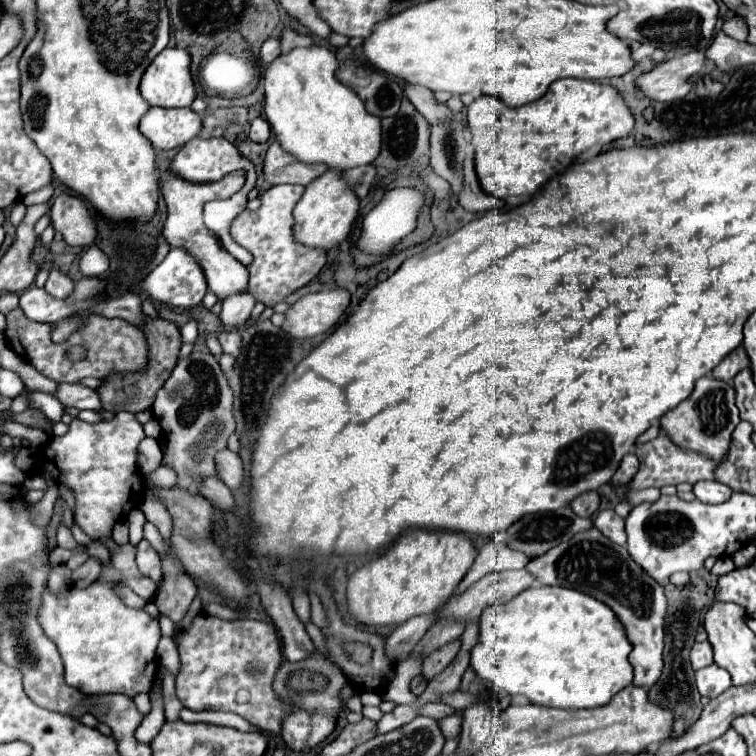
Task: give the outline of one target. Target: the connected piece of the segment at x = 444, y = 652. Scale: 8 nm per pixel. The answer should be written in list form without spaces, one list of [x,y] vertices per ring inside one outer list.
[[[461,640],[451,642],[449,646],[443,646],[441,650],[433,652],[433,654],[423,662],[423,676],[425,676],[425,680],[433,680],[437,674],[441,674],[441,672],[453,662],[453,658],[457,656],[459,648],[461,648]]]

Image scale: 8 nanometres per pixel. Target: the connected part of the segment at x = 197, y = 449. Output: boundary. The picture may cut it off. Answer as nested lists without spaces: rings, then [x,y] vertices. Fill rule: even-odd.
[[[191,352],[181,358],[167,382],[157,390],[151,410],[167,440],[163,462],[171,464],[181,476],[177,484],[193,486],[193,476],[217,476],[213,458],[217,450],[227,448],[227,438],[235,432],[233,390],[227,384],[217,358],[211,352]]]

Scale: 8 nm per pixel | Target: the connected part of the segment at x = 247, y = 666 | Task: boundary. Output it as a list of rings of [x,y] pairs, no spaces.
[[[199,614],[179,642],[179,658],[181,658],[181,672],[177,676],[177,696],[185,708],[235,712],[245,720],[249,720],[251,724],[259,726],[261,730],[281,736],[281,724],[285,720],[285,714],[293,712],[295,708],[289,702],[283,702],[273,690],[275,674],[283,662],[281,640],[273,624],[249,618],[221,620],[215,616]]]

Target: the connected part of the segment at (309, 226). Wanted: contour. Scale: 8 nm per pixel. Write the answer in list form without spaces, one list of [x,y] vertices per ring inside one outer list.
[[[327,170],[311,184],[305,186],[301,200],[297,202],[293,216],[295,216],[295,238],[301,240],[305,246],[317,246],[323,250],[339,246],[343,242],[359,214],[359,198],[343,180],[341,170]]]

